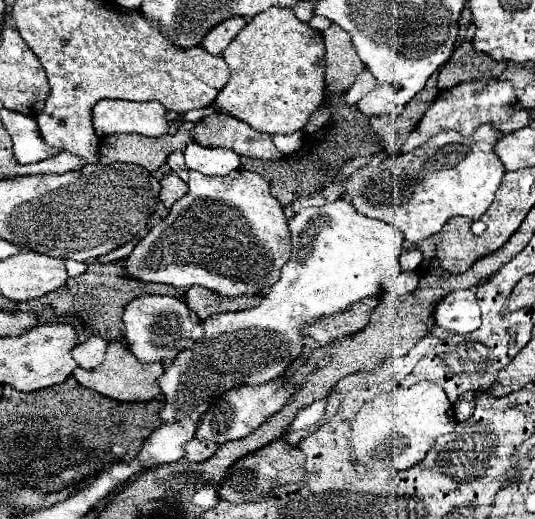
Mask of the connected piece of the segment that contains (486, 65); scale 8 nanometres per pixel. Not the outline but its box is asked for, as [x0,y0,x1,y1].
[439,42,507,90]

